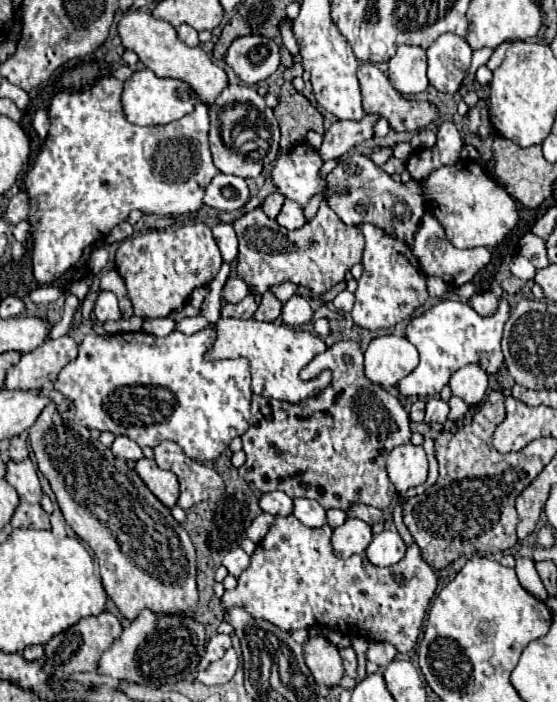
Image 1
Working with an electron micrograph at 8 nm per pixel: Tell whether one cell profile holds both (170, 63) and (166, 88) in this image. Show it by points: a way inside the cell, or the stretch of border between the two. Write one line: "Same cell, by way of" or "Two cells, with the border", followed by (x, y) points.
Two cells, with the border (141, 67), (150, 69), (157, 77), (185, 81), (197, 94), (198, 102)

